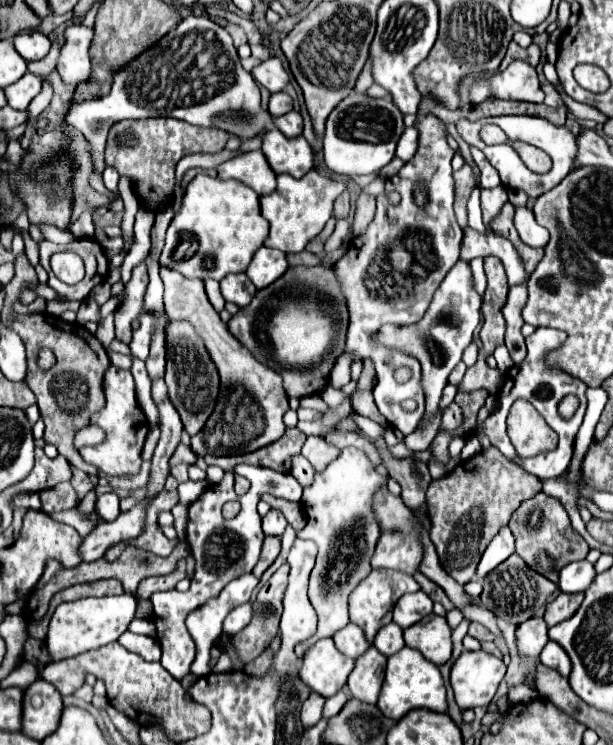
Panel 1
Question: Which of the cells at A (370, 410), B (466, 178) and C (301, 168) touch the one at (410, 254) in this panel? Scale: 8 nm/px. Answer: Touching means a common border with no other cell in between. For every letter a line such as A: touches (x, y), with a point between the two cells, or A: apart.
A: touches (378, 409)
B: touches (453, 202)
C: apart

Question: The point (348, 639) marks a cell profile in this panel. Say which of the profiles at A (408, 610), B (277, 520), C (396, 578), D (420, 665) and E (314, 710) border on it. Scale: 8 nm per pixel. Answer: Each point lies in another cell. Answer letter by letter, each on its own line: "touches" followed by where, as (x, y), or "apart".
A: apart
B: apart
C: touches (362, 630)
D: apart
E: apart

